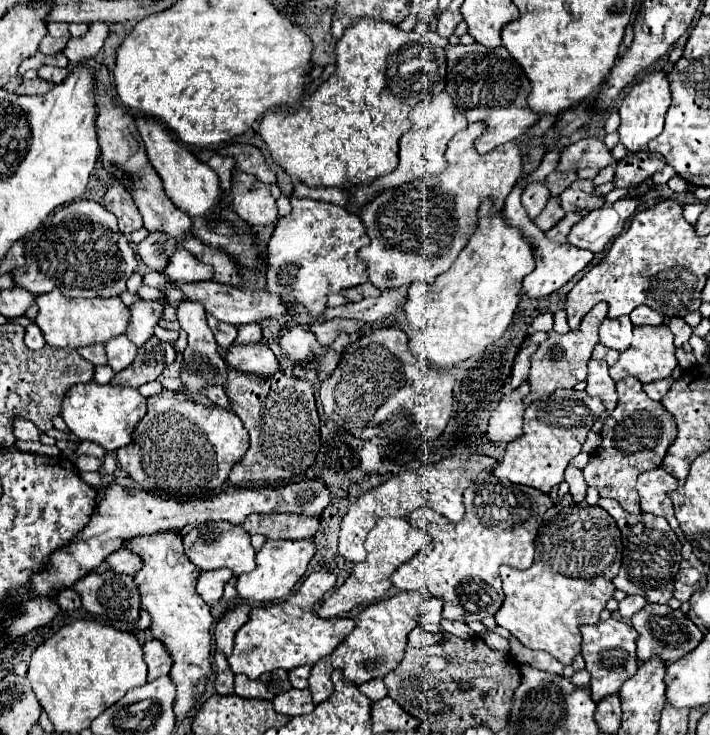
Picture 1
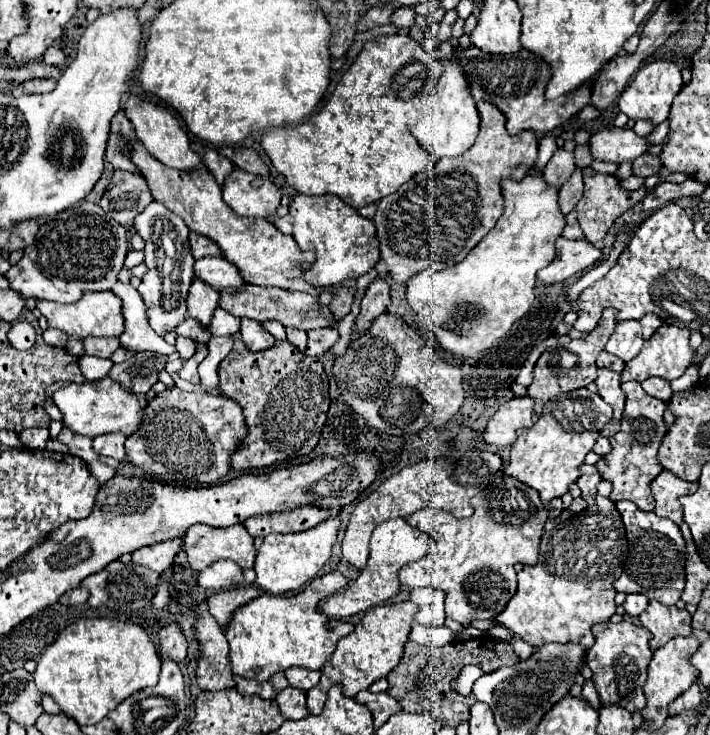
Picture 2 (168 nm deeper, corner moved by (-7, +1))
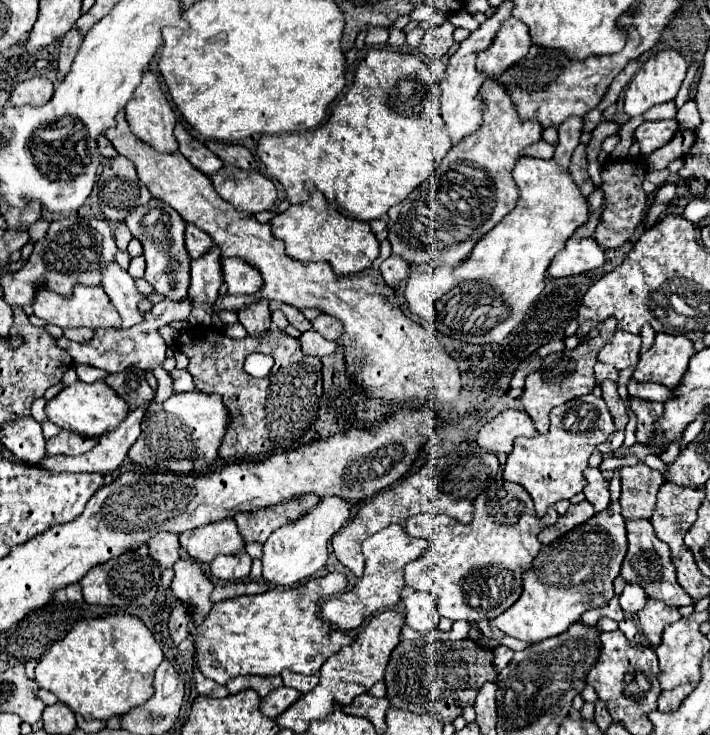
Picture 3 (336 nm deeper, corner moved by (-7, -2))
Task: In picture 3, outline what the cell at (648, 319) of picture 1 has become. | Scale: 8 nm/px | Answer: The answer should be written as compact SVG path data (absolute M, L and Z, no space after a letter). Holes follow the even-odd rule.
M644 324L644 328L640 330L640 336L642 336L642 348L640 348L640 352L644 354L644 352L648 352L650 346L654 344L654 336L656 336L656 332L650 328L650 324Z

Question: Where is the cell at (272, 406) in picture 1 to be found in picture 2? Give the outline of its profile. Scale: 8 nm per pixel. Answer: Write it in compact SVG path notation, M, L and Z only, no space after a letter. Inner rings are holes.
M236 335L232 351L218 367L218 375L220 391L242 405L248 425L248 437L232 455L234 471L296 465L310 455L330 409L328 377L320 361L306 357L288 341L276 341L272 349L252 353Z

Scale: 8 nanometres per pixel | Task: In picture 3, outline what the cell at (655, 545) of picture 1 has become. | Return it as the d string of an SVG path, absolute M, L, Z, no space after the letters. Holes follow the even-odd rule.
M628 520L626 528L628 528L628 552L622 562L622 572L620 572L626 578L626 582L640 584L646 590L648 598L662 600L668 606L678 608L678 606L694 604L694 600L676 582L676 572L672 568L674 564L670 560L670 548L656 538L650 520Z

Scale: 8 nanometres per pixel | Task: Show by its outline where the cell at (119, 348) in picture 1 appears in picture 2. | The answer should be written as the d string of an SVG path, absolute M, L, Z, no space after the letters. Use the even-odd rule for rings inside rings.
M120 281L112 289L120 299L122 299L122 313L124 313L124 333L118 337L120 347L132 351L132 353L142 353L142 351L156 351L170 355L176 349L168 345L160 335L156 335L148 327L146 319L146 307L140 299L140 293L132 285L122 285Z

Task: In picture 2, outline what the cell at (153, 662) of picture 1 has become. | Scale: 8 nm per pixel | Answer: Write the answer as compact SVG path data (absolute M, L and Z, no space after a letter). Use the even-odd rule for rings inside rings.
M172 623L172 625L166 625L160 629L160 649L158 649L158 655L160 655L160 661L174 661L174 663L184 663L186 659L186 639L182 635L182 629Z

